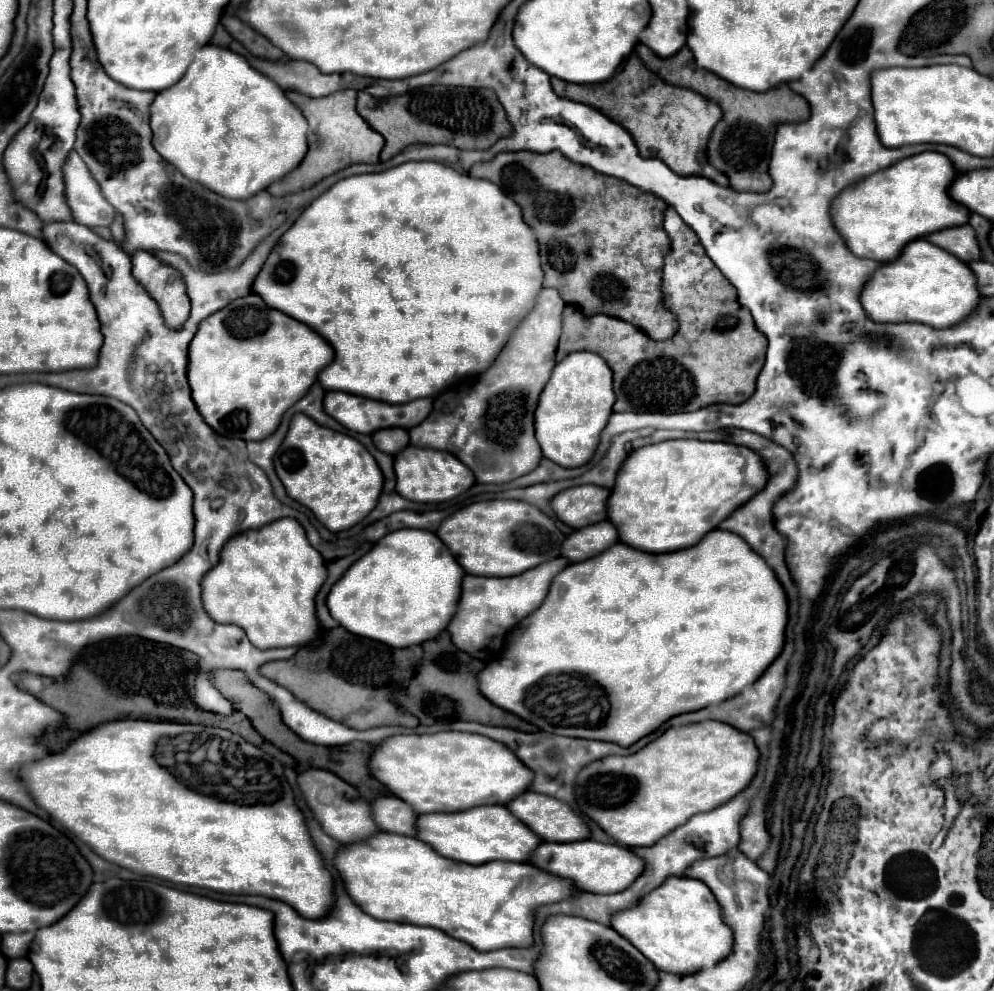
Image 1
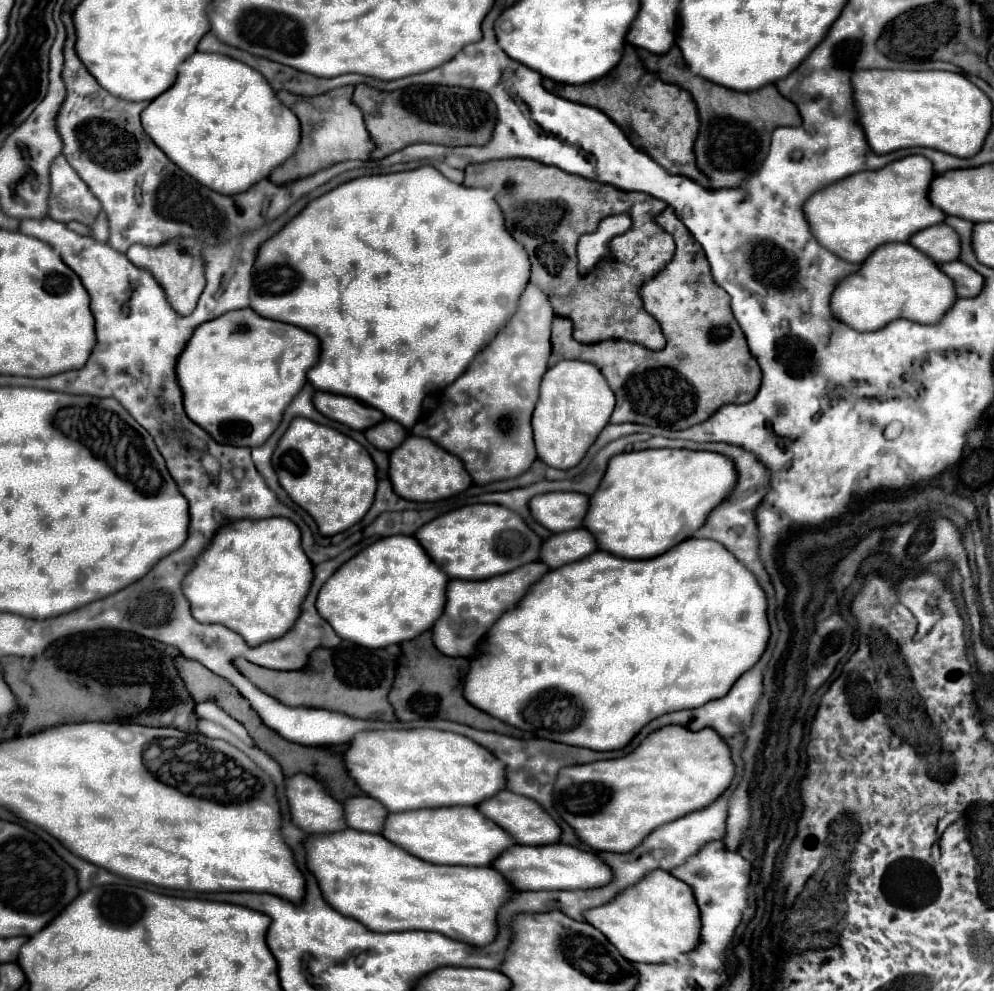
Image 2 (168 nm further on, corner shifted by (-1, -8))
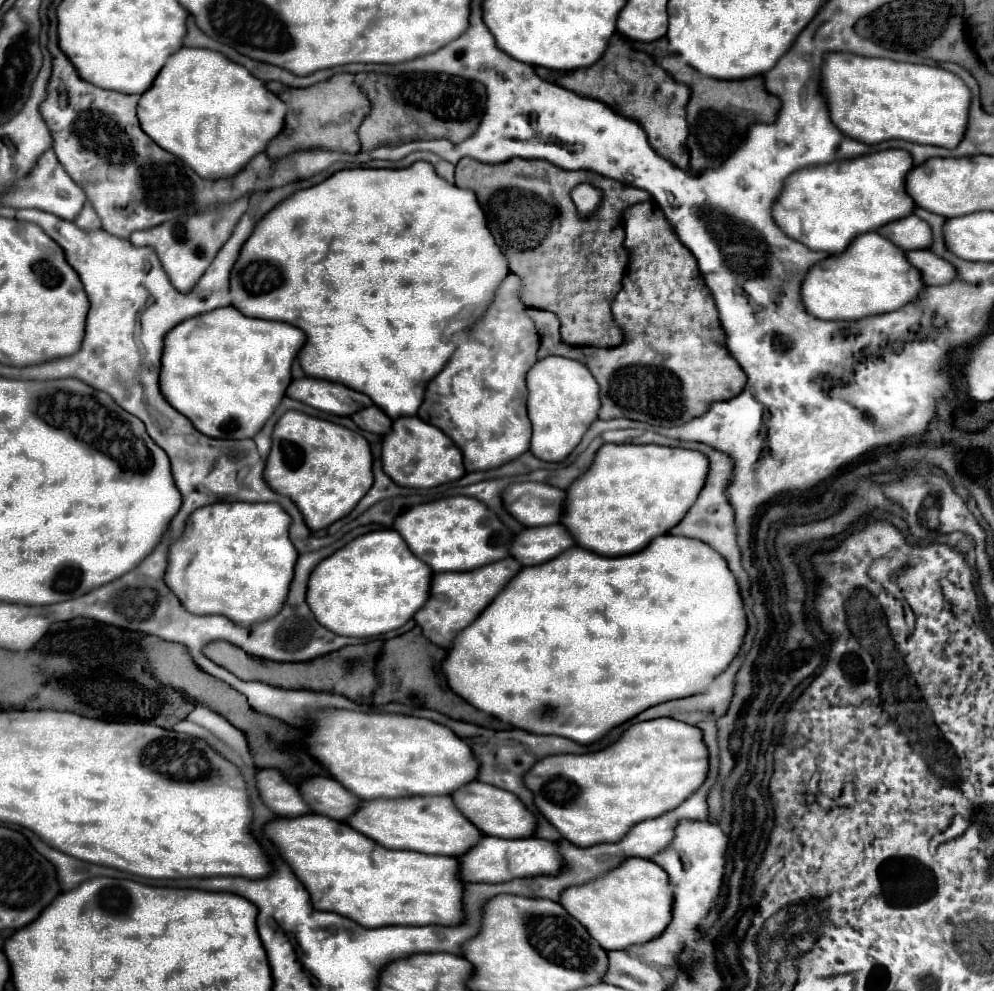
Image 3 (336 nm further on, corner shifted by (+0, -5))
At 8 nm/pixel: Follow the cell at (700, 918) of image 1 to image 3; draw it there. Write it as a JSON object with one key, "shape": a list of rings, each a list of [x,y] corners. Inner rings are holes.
{"shape":[[[626,861],[622,869],[606,873],[594,881],[594,885],[582,885],[582,889],[566,889],[562,893],[562,907],[586,929],[606,951],[622,951],[632,945],[644,945],[660,937],[672,921],[674,893],[668,883],[668,873],[654,861]]]}

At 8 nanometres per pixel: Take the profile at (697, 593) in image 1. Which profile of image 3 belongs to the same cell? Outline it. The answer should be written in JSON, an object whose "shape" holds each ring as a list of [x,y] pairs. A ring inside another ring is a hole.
{"shape":[[[662,535],[656,537],[644,551],[624,557],[602,557],[588,549],[574,547],[562,553],[562,557],[556,557],[554,561],[548,561],[546,565],[536,567],[524,567],[514,581],[486,607],[486,613],[470,625],[470,629],[464,629],[458,633],[454,641],[454,649],[450,649],[442,669],[448,679],[448,685],[454,693],[458,693],[462,699],[466,699],[476,709],[494,715],[502,719],[504,723],[510,723],[518,729],[524,729],[528,733],[538,735],[560,735],[566,739],[572,739],[582,745],[590,745],[604,735],[608,735],[614,727],[620,723],[636,717],[648,707],[654,707],[658,703],[666,703],[672,699],[684,699],[698,693],[704,693],[710,683],[734,661],[734,657],[740,653],[744,645],[744,635],[748,629],[748,619],[744,611],[744,599],[738,587],[738,581],[734,573],[728,569],[726,559],[714,551],[710,545],[690,539],[690,537],[676,537],[676,535]]]}

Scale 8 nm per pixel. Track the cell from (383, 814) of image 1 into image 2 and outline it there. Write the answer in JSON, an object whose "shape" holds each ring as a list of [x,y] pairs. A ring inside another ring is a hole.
{"shape":[[[353,796],[347,798],[343,806],[347,808],[347,824],[351,824],[353,830],[375,834],[383,830],[387,810],[381,802],[369,796]]]}

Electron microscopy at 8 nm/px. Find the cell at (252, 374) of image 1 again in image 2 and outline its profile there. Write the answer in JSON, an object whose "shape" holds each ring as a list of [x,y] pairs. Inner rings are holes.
{"shape":[[[251,308],[225,312],[223,316],[195,328],[191,340],[179,354],[175,374],[183,392],[185,412],[215,442],[255,448],[263,444],[271,436],[271,432],[275,432],[285,408],[303,388],[307,370],[317,362],[317,356],[319,340],[303,328],[261,318]]]}

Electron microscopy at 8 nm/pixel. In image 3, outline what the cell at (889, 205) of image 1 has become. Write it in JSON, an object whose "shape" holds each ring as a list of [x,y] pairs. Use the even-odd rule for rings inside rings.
{"shape":[[[888,149],[868,157],[798,171],[786,179],[782,197],[774,205],[774,219],[784,233],[796,237],[806,247],[840,255],[858,235],[914,215],[916,203],[906,191],[906,175],[912,167],[908,151]]]}

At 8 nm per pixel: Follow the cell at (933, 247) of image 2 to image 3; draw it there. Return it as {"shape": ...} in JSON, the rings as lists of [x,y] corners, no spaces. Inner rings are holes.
{"shape":[[[906,217],[906,221],[898,221],[898,225],[886,225],[882,235],[900,245],[904,251],[930,249],[932,245],[932,229],[920,217]]]}

